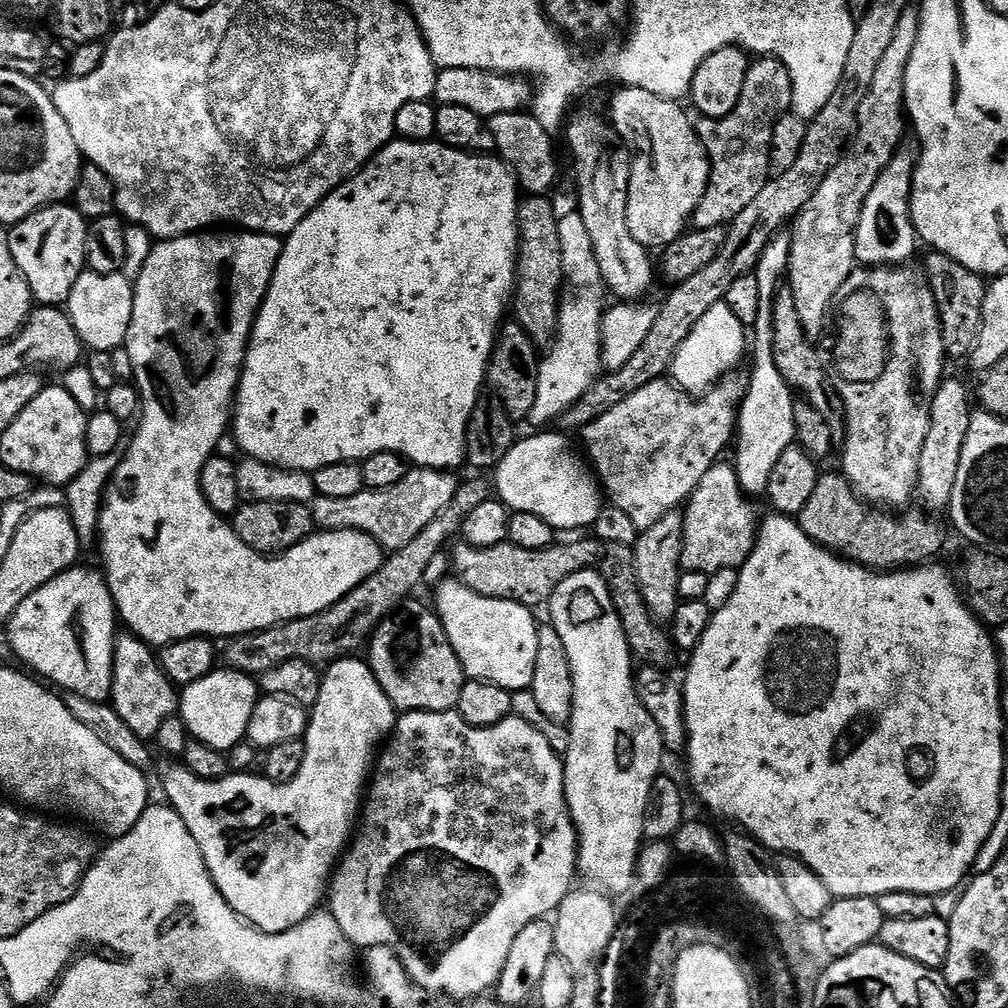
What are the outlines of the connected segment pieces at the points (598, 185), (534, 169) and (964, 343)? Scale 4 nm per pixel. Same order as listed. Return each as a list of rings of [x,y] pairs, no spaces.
[[[580,112],[576,117],[573,115],[571,119],[567,121],[566,127],[563,129],[562,136],[565,136],[568,139],[568,148],[572,151],[572,160],[576,163],[576,184],[580,187],[580,205],[578,205],[578,211],[582,222],[586,222],[586,230],[590,230],[590,242],[594,242],[594,254],[598,258],[598,266],[602,270],[604,275],[605,285],[610,289],[611,295],[612,292],[616,295],[616,298],[619,298],[624,302],[636,302],[641,299],[640,296],[648,287],[652,284],[652,260],[650,257],[649,249],[646,249],[642,246],[642,242],[638,242],[638,238],[634,238],[634,234],[630,234],[630,226],[626,222],[626,202],[628,201],[628,173],[630,171],[630,160],[626,155],[623,156],[620,152],[608,152],[608,148],[612,148],[615,144],[618,144],[618,137],[609,121],[604,120],[600,116],[595,116],[592,112]]]
[[[528,110],[498,114],[488,120],[488,129],[490,134],[494,134],[496,152],[516,175],[519,187],[535,196],[551,193],[551,188],[556,184],[556,175],[560,172],[556,165],[556,148],[552,145],[553,133],[547,132],[542,122],[538,122],[538,118],[534,118]]]
[[[929,251],[927,255],[922,271],[928,279],[928,285],[934,294],[934,302],[938,306],[945,353],[956,360],[962,359],[963,356],[964,359],[971,357],[972,348],[976,345],[980,333],[982,306],[988,293],[985,277],[966,270],[966,266],[954,262],[954,258],[941,252]]]

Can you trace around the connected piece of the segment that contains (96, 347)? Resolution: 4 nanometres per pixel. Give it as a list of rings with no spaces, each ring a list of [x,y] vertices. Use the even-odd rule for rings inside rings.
[[[86,270],[80,275],[78,282],[74,282],[66,311],[81,342],[93,352],[111,353],[116,348],[125,347],[134,310],[134,284],[126,277],[124,272],[98,274]]]

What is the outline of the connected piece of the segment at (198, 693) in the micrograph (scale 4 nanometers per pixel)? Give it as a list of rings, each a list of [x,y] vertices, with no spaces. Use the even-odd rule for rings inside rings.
[[[230,667],[220,671],[214,670],[206,678],[198,678],[198,682],[182,689],[178,715],[188,727],[191,739],[206,742],[206,746],[214,746],[214,750],[227,754],[247,737],[256,702],[262,692],[249,673],[235,672]]]

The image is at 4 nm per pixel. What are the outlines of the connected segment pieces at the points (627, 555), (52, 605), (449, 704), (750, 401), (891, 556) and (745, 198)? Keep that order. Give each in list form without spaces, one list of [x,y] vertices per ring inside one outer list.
[[[617,544],[607,545],[604,549],[604,557],[600,559],[598,571],[610,590],[610,598],[618,610],[618,618],[622,622],[622,630],[626,634],[626,642],[630,646],[633,657],[641,665],[649,668],[671,669],[670,666],[675,662],[676,656],[678,657],[678,652],[672,643],[671,635],[665,629],[664,632],[660,629],[663,627],[652,617],[642,598],[636,577],[635,551]]]
[[[73,566],[61,576],[55,576],[46,582],[46,586],[34,590],[34,594],[30,594],[22,606],[18,606],[6,628],[8,643],[11,651],[17,652],[33,668],[33,673],[41,672],[36,674],[45,681],[53,680],[57,689],[64,688],[65,693],[73,692],[87,700],[104,702],[112,695],[112,653],[116,650],[118,613],[112,603],[107,579],[99,571],[91,572],[88,568],[80,567]]]
[[[416,598],[405,600],[399,611],[376,627],[367,645],[367,652],[366,660],[372,665],[374,678],[378,678],[382,690],[396,709],[404,712],[450,712],[455,709],[458,694],[462,694],[466,679],[464,668],[458,662],[458,654],[454,654],[454,646],[450,646],[446,638],[440,617],[429,605],[427,608],[426,605],[419,604]]]
[[[788,234],[773,236],[766,250],[762,250],[762,258],[756,264],[755,275],[758,278],[758,291],[762,302],[758,305],[758,320],[750,329],[751,335],[756,335],[756,345],[751,345],[750,360],[756,366],[752,372],[752,381],[746,384],[744,402],[740,406],[738,431],[734,437],[734,452],[736,460],[734,467],[738,474],[738,482],[748,484],[748,472],[767,474],[774,470],[778,458],[782,458],[782,450],[793,447],[796,438],[794,426],[794,392],[783,380],[782,374],[774,362],[772,343],[774,342],[774,310],[775,298],[782,281],[788,275],[788,259],[792,249],[792,237]]]
[[[821,475],[818,486],[814,486],[814,495],[810,502],[802,506],[798,517],[798,523],[803,532],[821,548],[827,548],[829,552],[853,563],[861,568],[869,570],[907,570],[913,566],[924,566],[932,560],[944,548],[944,528],[939,524],[939,519],[931,515],[904,516],[899,520],[899,515],[889,514],[879,507],[873,506],[860,499],[856,495],[852,485],[844,479],[843,475]]]
[[[774,56],[755,59],[748,67],[746,86],[742,86],[742,98],[738,106],[726,118],[712,120],[709,116],[700,116],[695,121],[696,132],[708,152],[711,174],[704,196],[700,200],[691,223],[695,229],[710,229],[713,226],[726,226],[754,198],[758,198],[762,186],[770,179],[770,142],[774,138],[774,126],[778,118],[785,116],[792,106],[794,86],[790,82],[790,70]]]

